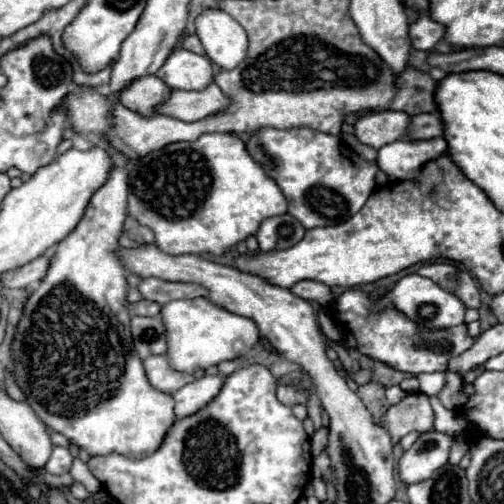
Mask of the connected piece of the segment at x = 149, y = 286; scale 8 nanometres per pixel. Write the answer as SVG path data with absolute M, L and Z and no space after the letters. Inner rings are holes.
M145 278L139 282L139 292L157 304L167 304L171 300L179 298L197 298L197 296L207 296L207 290L199 284L187 284L187 282L167 282L159 278Z

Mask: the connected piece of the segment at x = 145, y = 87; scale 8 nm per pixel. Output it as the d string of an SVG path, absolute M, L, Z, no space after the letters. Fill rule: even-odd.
M149 74L135 78L127 88L119 92L117 100L139 114L155 114L151 106L155 106L155 102L163 102L163 98L167 98L167 90L169 86L163 80L159 80L155 74Z

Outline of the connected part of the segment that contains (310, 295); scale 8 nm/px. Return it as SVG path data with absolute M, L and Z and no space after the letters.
M303 280L303 282L297 282L295 286L291 286L291 292L303 300L315 300L319 304L331 304L333 302L333 296L331 296L331 290L321 284L321 282L315 282L315 280Z

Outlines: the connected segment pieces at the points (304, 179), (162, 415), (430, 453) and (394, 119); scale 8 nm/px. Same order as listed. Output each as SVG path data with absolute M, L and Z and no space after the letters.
M297 126L289 130L279 128L259 128L255 130L247 140L247 152L249 156L263 166L265 174L277 182L281 192L285 194L289 208L287 212L297 218L305 228L317 228L317 226L335 226L339 222L345 222L353 214L361 210L361 206L367 202L369 194L375 188L375 172L379 170L375 162L363 160L355 150L351 150L345 142L341 142L339 136L331 136L319 130L311 130L309 126Z
M113 152L111 158L113 172L107 184L93 194L77 228L57 244L45 278L25 302L11 344L13 374L23 394L27 392L27 402L39 418L91 456L119 452L127 454L127 458L145 458L155 452L155 446L163 442L167 426L175 422L175 404L171 394L163 394L147 382L141 360L133 356L129 348L129 312L125 310L125 294L129 286L123 264L113 252L119 248L119 234L123 232L123 222L127 218L127 158L119 152Z
M425 432L399 460L399 478L409 486L427 480L447 462L453 438L441 432Z
M381 110L381 112L369 112L359 116L353 128L359 142L379 150L381 146L403 138L407 122L409 116L405 112Z

